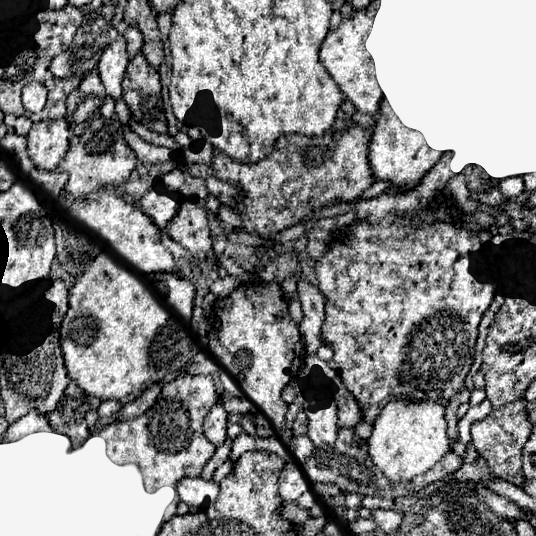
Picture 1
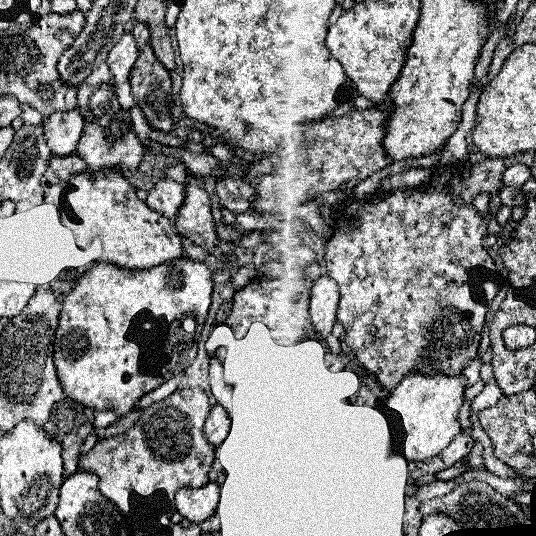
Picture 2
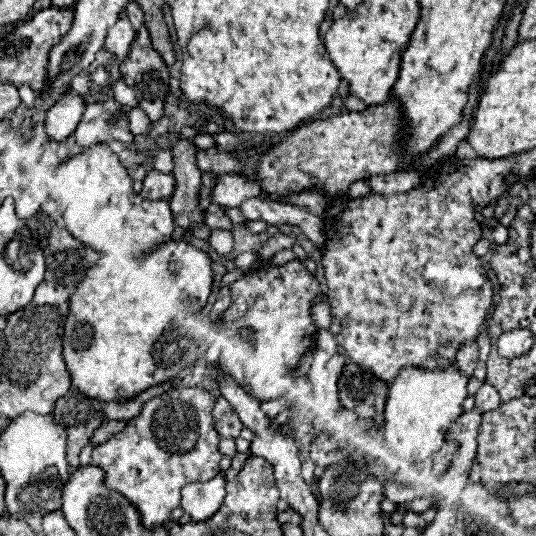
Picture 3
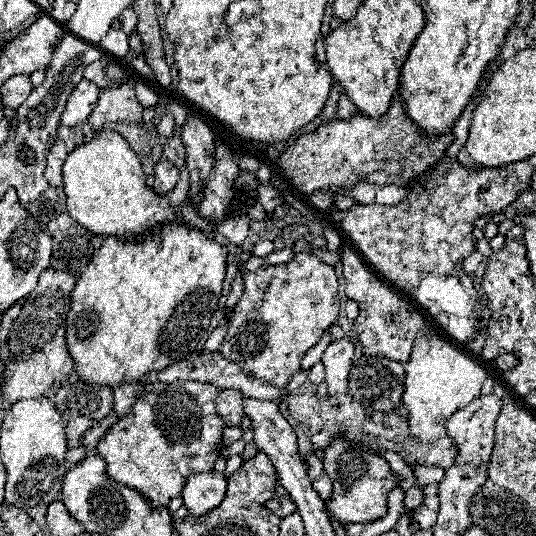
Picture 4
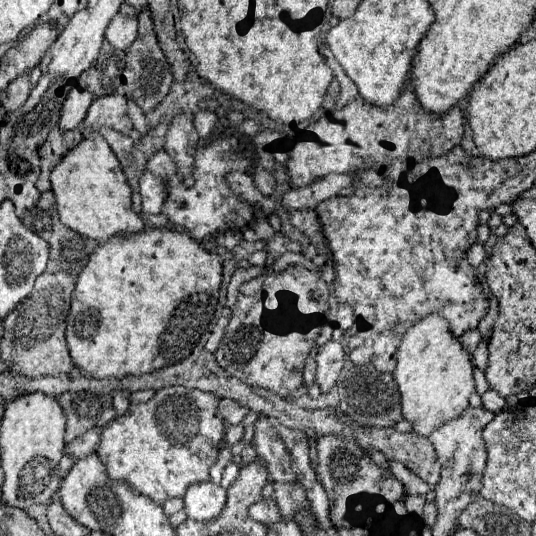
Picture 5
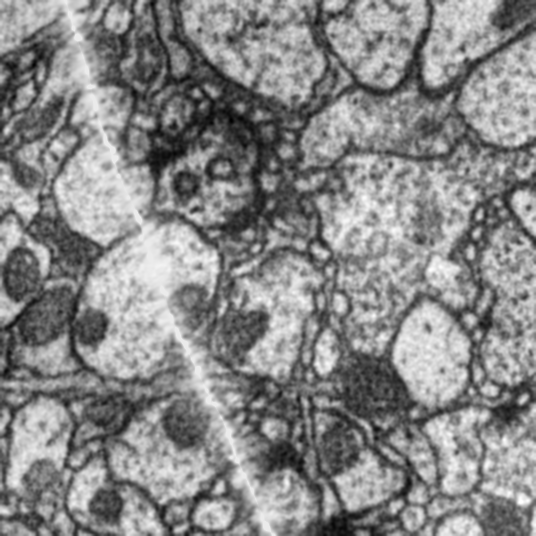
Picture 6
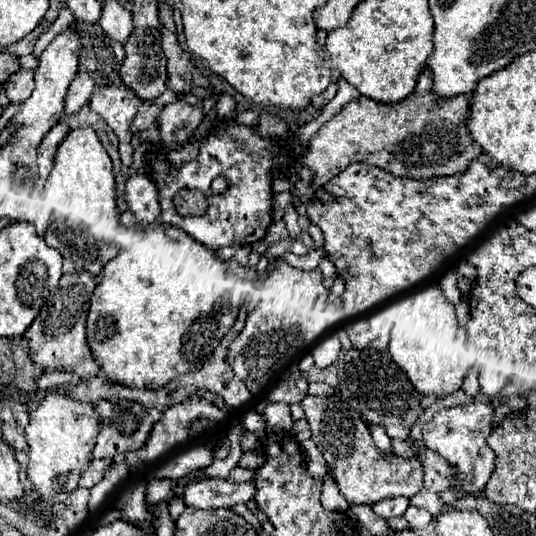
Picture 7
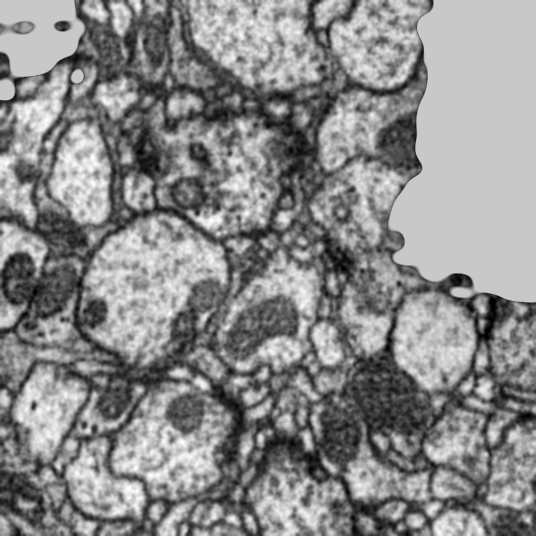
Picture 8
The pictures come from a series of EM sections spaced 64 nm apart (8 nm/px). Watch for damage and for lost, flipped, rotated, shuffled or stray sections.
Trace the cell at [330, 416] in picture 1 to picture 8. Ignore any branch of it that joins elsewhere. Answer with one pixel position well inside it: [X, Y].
[329, 349]

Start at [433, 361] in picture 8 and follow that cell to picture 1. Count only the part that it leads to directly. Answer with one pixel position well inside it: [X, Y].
[409, 438]

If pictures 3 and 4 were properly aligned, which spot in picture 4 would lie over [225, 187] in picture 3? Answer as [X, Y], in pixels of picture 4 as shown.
[240, 176]

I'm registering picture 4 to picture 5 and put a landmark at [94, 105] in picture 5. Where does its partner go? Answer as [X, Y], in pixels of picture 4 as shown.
[103, 94]

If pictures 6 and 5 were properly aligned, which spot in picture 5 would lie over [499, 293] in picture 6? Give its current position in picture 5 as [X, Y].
[502, 301]

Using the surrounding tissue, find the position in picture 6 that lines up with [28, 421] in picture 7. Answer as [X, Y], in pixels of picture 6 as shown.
[15, 413]

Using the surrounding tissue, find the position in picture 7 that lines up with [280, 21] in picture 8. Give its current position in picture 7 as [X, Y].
[278, 25]

